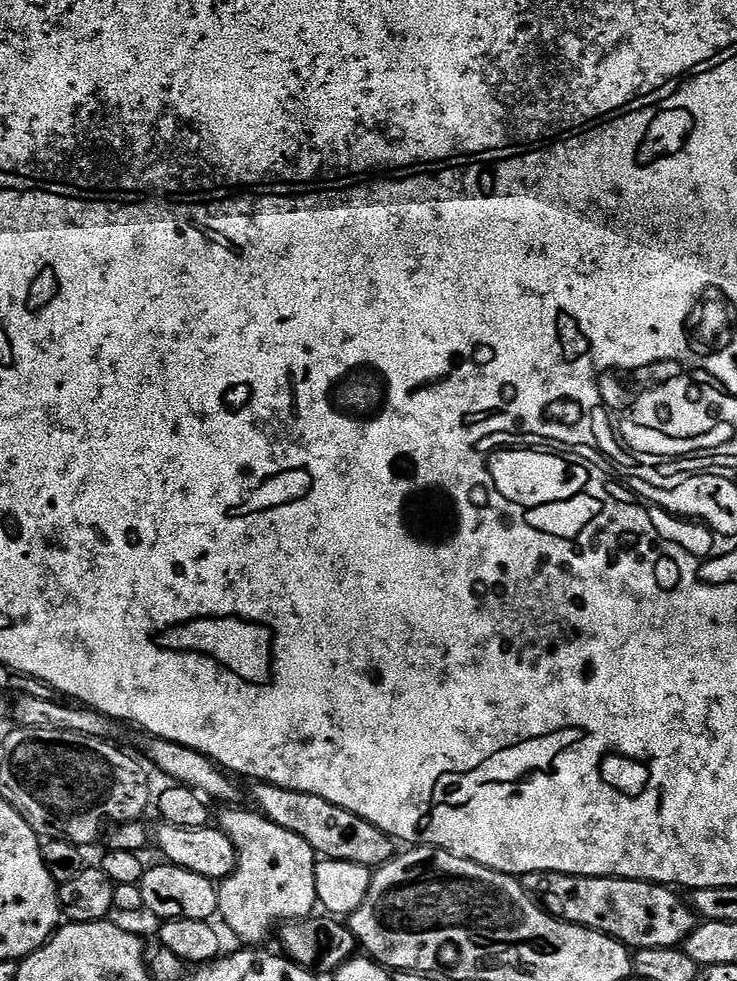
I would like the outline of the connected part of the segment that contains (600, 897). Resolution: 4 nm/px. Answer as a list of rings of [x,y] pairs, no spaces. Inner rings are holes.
[[[562,872],[547,873],[541,880],[544,880],[540,884],[543,907],[570,924],[582,924],[585,928],[614,936],[632,950],[683,945],[698,923],[691,903],[667,884],[622,880],[618,876],[566,876]]]

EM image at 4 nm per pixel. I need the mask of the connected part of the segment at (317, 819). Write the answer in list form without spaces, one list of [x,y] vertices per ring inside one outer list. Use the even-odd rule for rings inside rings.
[[[256,782],[251,785],[255,807],[261,816],[270,822],[298,834],[315,850],[317,857],[326,860],[345,860],[361,864],[373,870],[388,863],[394,855],[394,841],[379,828],[314,794],[306,794],[289,788],[279,788],[273,784]]]

